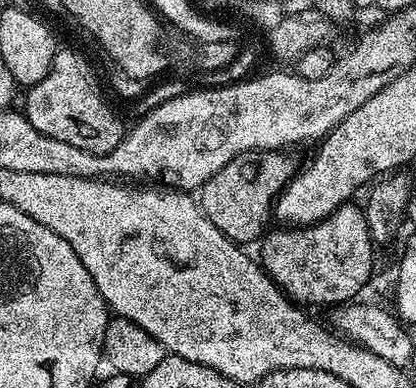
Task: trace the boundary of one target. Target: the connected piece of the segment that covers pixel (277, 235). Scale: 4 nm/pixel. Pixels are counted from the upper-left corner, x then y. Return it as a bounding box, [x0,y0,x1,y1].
[260,203,375,307]

